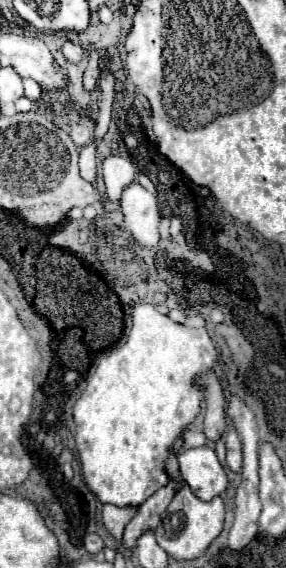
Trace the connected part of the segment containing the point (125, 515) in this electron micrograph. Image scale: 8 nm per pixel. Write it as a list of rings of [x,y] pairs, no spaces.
[[[111,504],[103,506],[103,510],[101,510],[103,524],[115,540],[123,538],[123,530],[135,512],[137,512],[135,508],[119,508],[119,506],[111,506]]]

